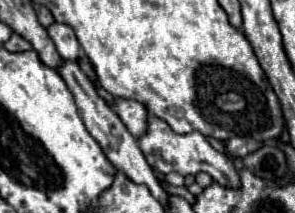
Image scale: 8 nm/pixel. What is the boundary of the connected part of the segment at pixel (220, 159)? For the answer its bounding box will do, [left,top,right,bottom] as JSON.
[138,117,238,187]

